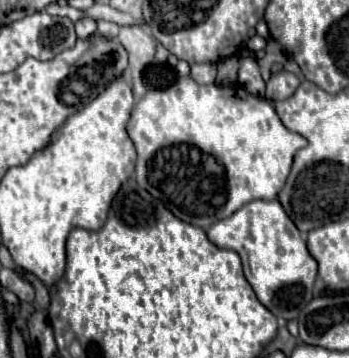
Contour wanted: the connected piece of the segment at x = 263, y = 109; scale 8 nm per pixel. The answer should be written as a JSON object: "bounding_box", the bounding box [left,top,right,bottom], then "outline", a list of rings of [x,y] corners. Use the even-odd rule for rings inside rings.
{"bounding_box":[126,77,306,229],"outline":[[[178,77],[166,89],[148,91],[134,105],[126,131],[138,153],[138,185],[162,201],[162,205],[178,219],[202,229],[218,219],[230,217],[248,201],[276,199],[288,179],[296,151],[306,145],[302,135],[292,133],[282,125],[270,101],[250,95],[240,85],[198,85],[192,77]]]}

